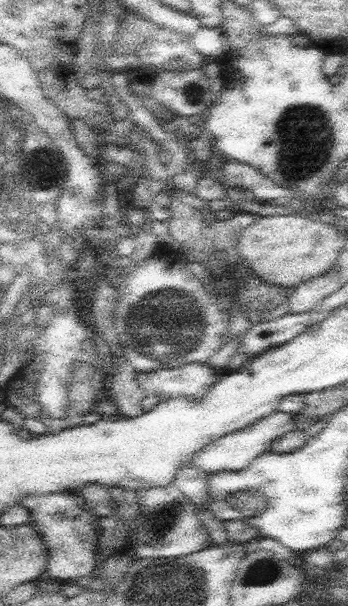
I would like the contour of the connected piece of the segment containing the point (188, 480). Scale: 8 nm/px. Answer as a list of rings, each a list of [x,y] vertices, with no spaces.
[[[184,465],[175,476],[175,485],[200,509],[209,509],[208,481],[206,470]]]

